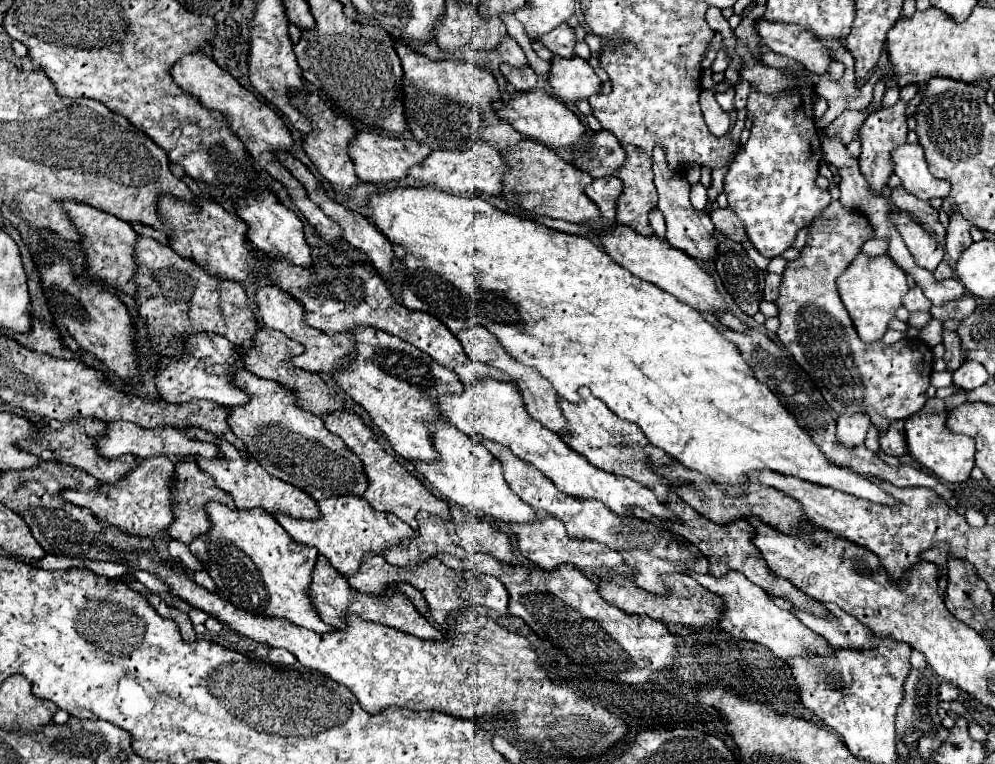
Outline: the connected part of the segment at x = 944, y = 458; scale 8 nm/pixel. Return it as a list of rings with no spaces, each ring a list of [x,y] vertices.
[[[939,397],[929,399],[919,413],[915,413],[913,417],[909,417],[905,421],[907,447],[909,447],[909,453],[921,465],[925,465],[931,473],[935,473],[939,479],[949,481],[949,483],[963,483],[975,467],[975,441],[967,435],[951,433],[945,425],[947,415],[949,415],[949,411],[947,411],[943,399],[939,399]]]

